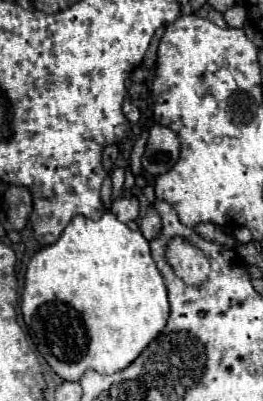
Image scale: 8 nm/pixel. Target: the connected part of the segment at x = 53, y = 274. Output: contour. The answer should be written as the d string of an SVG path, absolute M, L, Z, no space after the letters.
M110 211L98 221L82 215L74 217L56 243L46 245L30 259L20 309L40 355L66 381L80 381L88 369L106 375L122 371L164 329L170 313L166 287L150 257L148 241L140 231L132 231L120 223Z

